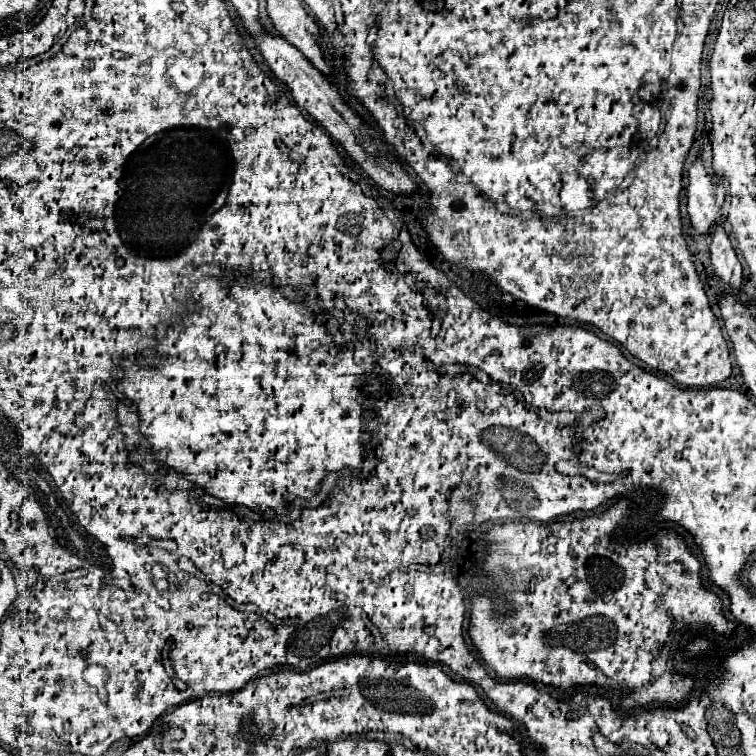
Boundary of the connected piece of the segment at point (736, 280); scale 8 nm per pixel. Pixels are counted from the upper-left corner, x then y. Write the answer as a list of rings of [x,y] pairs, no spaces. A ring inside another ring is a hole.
[[[720,224],[712,232],[710,258],[712,258],[712,264],[716,268],[716,274],[722,278],[724,284],[728,284],[730,288],[742,288],[740,260],[732,248],[732,242],[730,242],[726,230]]]

